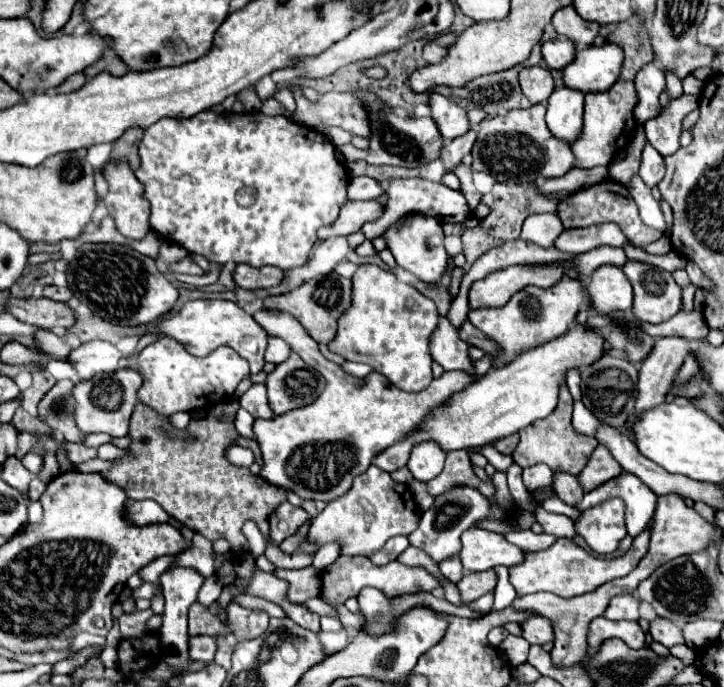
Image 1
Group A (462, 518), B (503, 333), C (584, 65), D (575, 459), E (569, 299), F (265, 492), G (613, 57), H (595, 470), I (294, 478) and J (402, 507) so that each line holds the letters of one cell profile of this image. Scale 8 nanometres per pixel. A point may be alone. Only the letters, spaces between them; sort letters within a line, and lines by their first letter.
A
B E
C G
D
F
H
I
J

